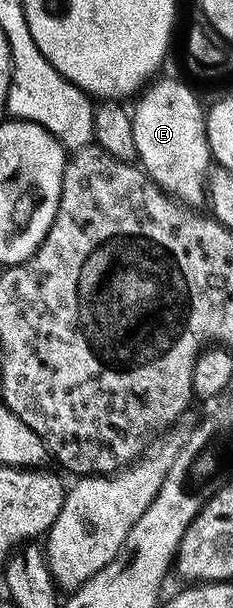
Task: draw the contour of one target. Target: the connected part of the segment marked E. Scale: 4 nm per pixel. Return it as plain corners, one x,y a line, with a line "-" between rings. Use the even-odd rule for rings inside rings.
159,77
143,88
130,112
133,141
137,145
137,163
172,199
195,209
202,204
209,172
213,167
211,146
207,140
205,107
179,79

